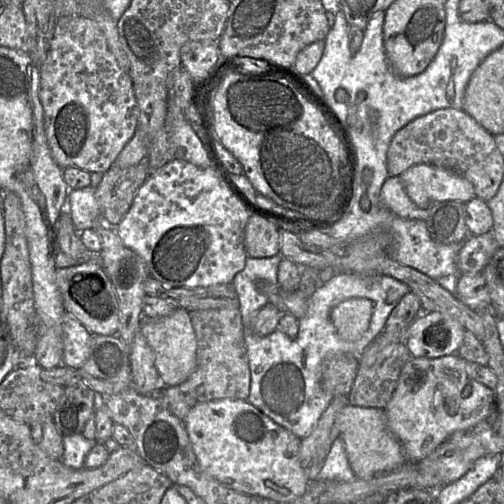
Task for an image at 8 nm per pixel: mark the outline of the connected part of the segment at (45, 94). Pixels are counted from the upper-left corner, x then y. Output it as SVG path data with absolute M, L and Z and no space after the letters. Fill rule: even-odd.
M62 16L57 19L54 35L50 44L49 52L46 60L39 67L40 73L40 88L39 98L44 111L44 124L47 143L54 161L65 169L68 167L76 167L84 169L90 173L107 172L113 165L123 150L125 145L134 136L138 128L138 106L134 93L133 82L130 74L123 70L118 64L114 54L111 52L106 37L99 25L91 19L83 16Z

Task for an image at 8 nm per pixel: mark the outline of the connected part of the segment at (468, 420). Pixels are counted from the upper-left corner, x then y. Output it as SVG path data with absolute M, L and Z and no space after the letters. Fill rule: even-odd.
M452 354L439 358L412 357L407 361L384 411L388 427L401 443L409 463L423 460L454 432L475 426L495 409L495 391L470 377L467 361Z

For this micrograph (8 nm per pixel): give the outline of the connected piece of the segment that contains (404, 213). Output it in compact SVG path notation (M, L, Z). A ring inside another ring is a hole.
M389 175L381 189L382 203L394 214L407 219L426 220L427 209L419 208L408 196L399 176Z

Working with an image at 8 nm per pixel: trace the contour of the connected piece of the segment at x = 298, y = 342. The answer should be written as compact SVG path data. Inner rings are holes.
M281 254L268 258L248 257L244 269L236 274L232 285L239 301L249 362L250 392L247 401L276 424L303 439L313 431L333 398L323 391L320 383L324 359L340 353L360 355L384 330L389 315L411 289L392 276L337 272L327 282L321 283L309 299L306 314L298 320L295 338L287 336L279 327L267 336L258 336L253 332L252 321L268 303L268 298L256 288L256 281L264 279L272 285L278 285L278 266L282 258ZM350 298L367 298L373 303L368 330L355 342L342 339L330 317L331 310L337 304Z

